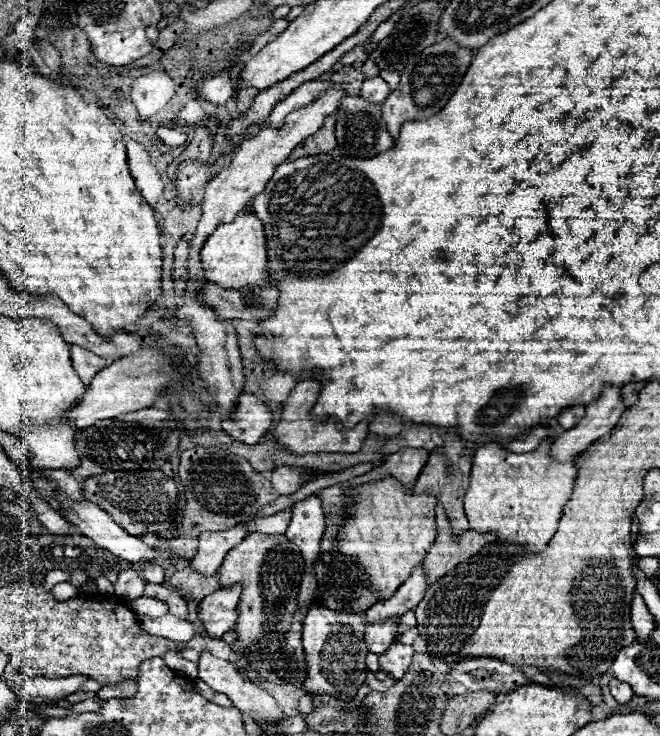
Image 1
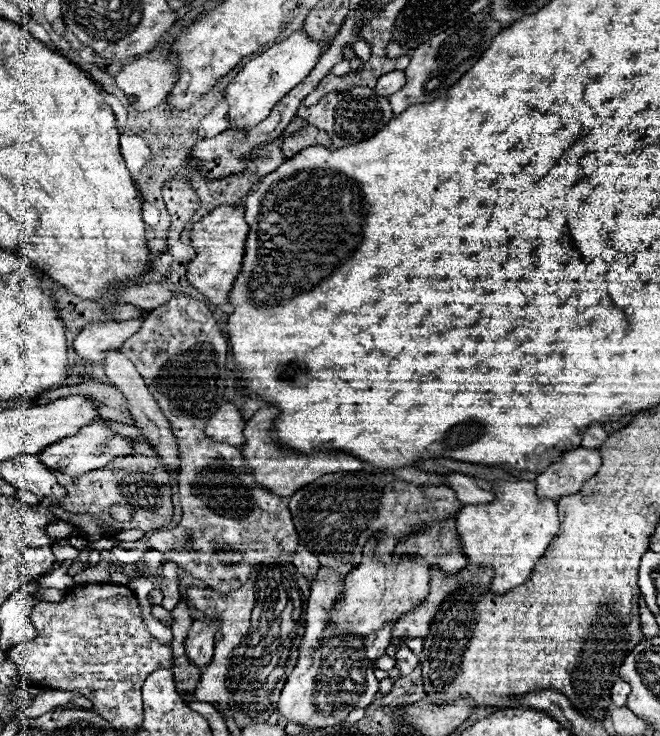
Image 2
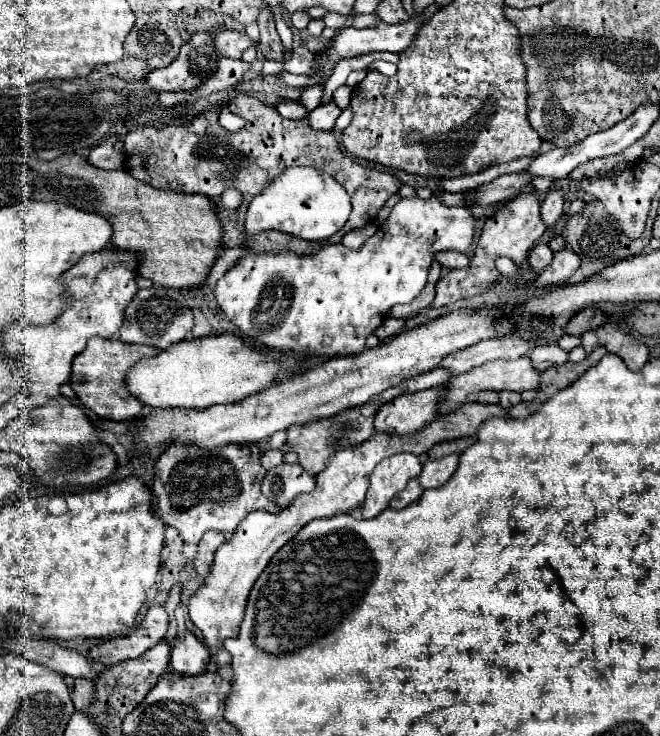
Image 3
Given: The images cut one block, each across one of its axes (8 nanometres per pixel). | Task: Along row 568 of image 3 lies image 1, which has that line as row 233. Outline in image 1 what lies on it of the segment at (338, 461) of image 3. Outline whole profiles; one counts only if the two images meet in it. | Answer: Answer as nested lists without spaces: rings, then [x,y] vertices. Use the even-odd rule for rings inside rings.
[[[240,214],[232,222],[218,226],[204,244],[204,250],[200,250],[202,258],[202,270],[204,278],[216,286],[224,286],[228,290],[240,290],[240,286],[268,286],[266,278],[266,238],[264,238],[264,226],[254,214]]]

